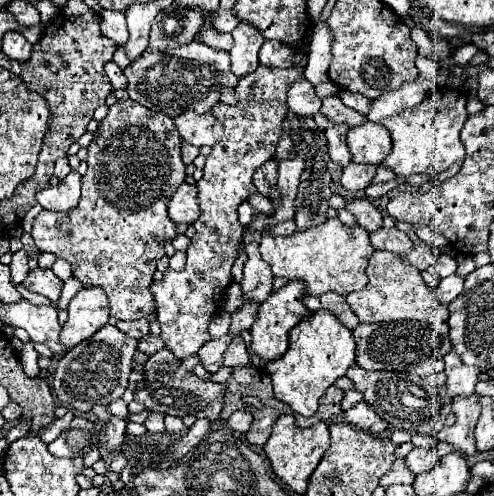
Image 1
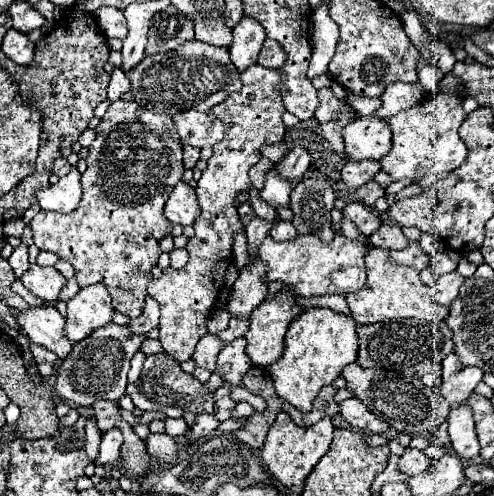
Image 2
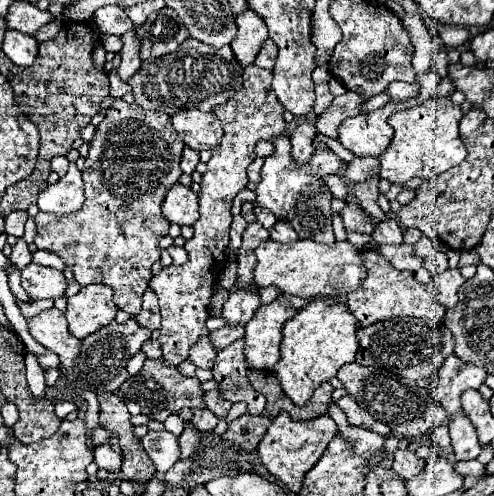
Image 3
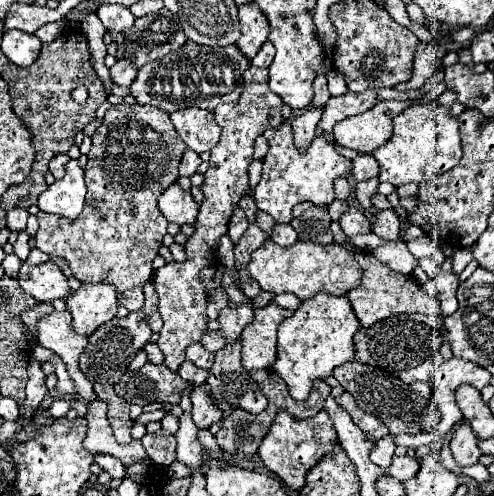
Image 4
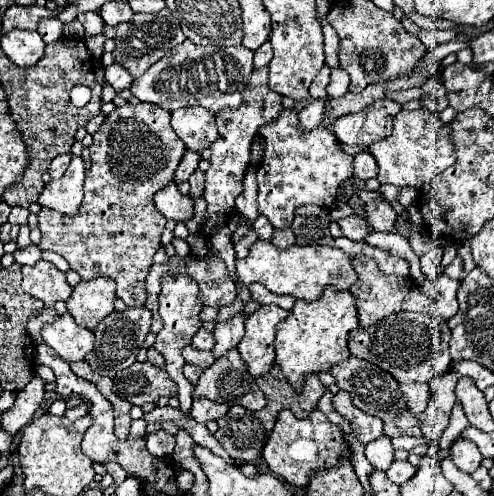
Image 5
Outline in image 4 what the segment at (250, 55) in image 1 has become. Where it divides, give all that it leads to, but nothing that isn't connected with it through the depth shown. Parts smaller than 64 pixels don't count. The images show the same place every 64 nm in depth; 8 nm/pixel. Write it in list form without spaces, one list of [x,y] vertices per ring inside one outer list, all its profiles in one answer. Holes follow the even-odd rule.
[[[248,2],[238,8],[238,18],[240,18],[240,30],[242,38],[236,42],[236,46],[248,56],[254,58],[260,46],[268,40],[270,34],[270,24],[268,18],[256,8],[256,4]]]

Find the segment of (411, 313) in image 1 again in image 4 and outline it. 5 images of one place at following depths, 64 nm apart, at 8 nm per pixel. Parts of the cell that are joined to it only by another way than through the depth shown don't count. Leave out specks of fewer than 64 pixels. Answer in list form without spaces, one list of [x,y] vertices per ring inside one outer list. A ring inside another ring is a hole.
[[[356,252],[356,262],[360,264],[360,270],[364,272],[364,276],[360,280],[360,286],[356,286],[354,290],[348,292],[348,298],[360,320],[360,326],[368,328],[378,320],[384,320],[384,318],[390,318],[396,314],[406,314],[406,312],[418,312],[418,314],[428,314],[428,316],[436,316],[436,318],[442,314],[438,300],[430,298],[412,276],[390,272],[370,252]]]

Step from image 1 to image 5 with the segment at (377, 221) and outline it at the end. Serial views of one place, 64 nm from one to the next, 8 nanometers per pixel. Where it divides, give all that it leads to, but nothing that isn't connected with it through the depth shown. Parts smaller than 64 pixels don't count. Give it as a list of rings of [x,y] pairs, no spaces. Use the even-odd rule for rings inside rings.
[[[348,216],[348,218],[342,218],[338,220],[338,226],[342,230],[342,234],[350,240],[364,240],[370,232],[370,226],[364,218],[360,216]]]

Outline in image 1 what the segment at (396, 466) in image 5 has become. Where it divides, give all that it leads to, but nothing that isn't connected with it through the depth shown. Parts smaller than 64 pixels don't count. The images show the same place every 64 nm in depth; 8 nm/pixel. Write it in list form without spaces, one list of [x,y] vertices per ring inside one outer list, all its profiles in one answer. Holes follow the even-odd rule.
[[[414,448],[406,456],[406,466],[412,474],[428,472],[436,462],[438,462],[438,454],[434,448]]]

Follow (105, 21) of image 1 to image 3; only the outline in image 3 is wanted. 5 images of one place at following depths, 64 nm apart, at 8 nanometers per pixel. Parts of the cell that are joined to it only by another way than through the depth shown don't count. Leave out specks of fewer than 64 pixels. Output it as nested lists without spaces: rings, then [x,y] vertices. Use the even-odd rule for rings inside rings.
[[[104,6],[94,12],[94,22],[104,34],[116,34],[122,36],[132,28],[132,20],[128,20],[124,8],[116,6]]]

